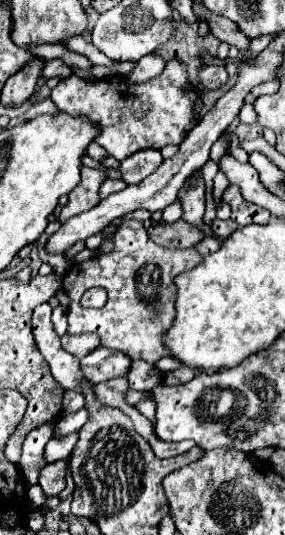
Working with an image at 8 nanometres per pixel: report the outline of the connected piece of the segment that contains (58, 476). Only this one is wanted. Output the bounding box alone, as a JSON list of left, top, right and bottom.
[38,461,66,497]

